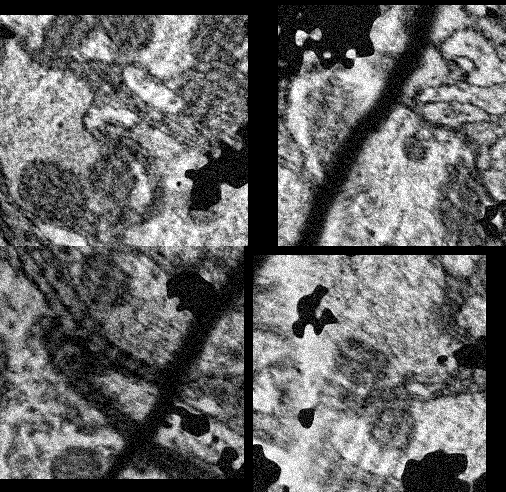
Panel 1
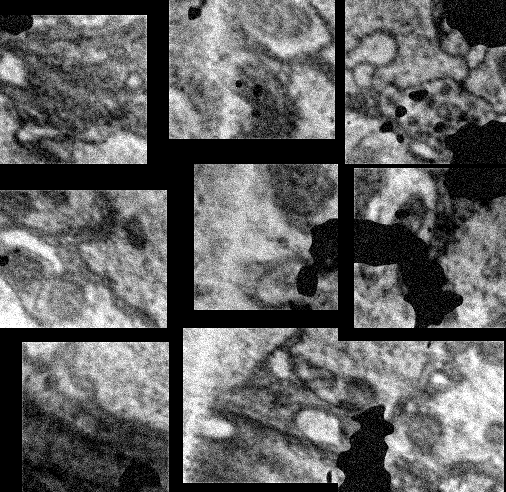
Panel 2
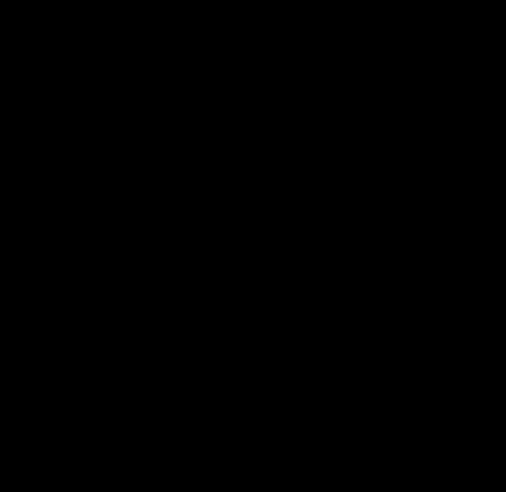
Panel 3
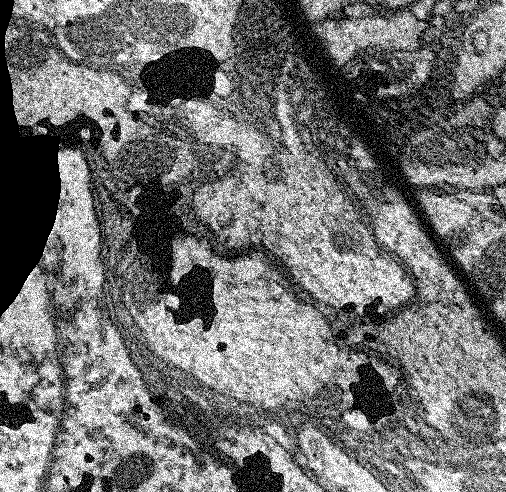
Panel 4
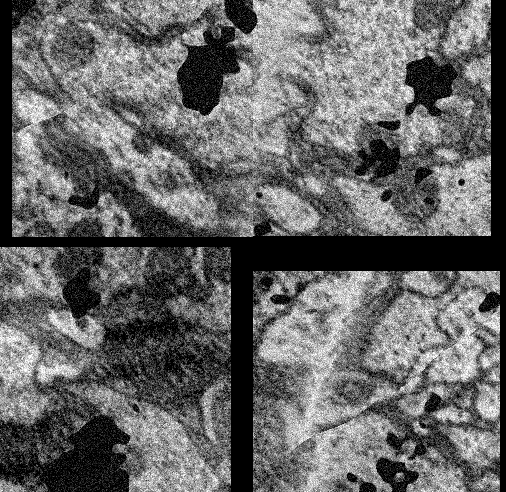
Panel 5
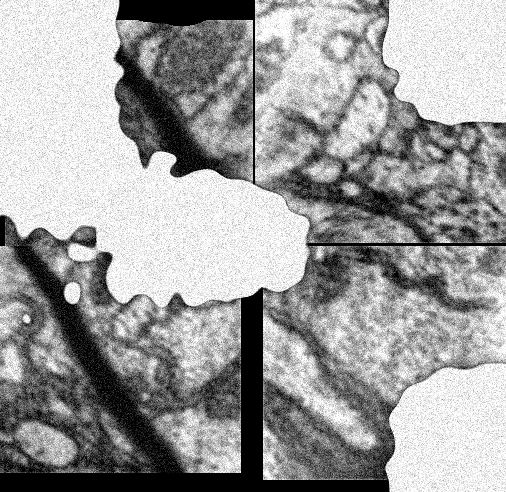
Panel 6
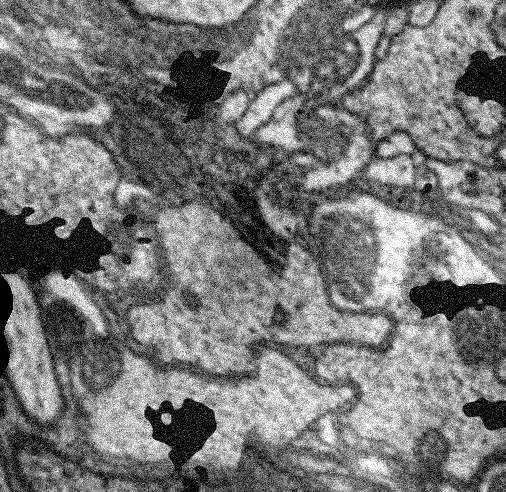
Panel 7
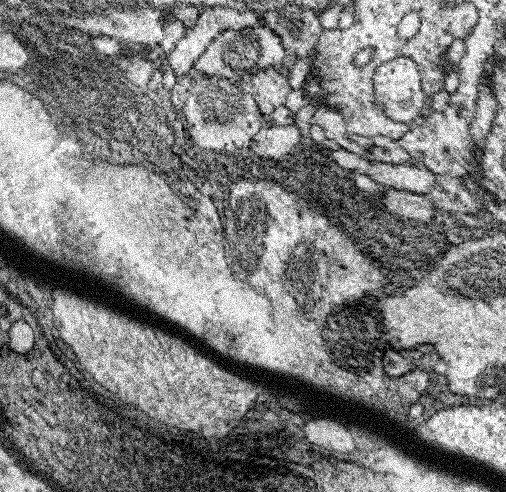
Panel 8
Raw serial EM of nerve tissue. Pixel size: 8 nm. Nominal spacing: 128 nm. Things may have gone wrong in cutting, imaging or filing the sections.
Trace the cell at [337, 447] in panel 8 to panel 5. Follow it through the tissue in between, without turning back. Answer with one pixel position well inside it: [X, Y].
[296, 215]

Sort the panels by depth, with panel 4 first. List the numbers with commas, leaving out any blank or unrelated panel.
4, 1, 5, 6, 2, 7, 8

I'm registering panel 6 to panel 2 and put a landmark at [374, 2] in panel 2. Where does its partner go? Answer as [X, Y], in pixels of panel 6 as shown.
[333, 79]

